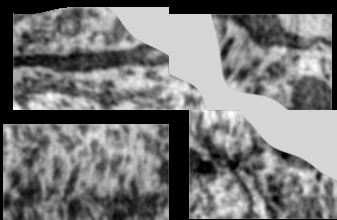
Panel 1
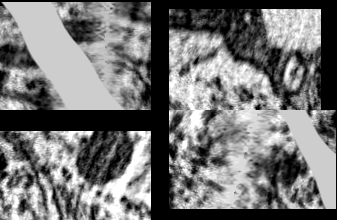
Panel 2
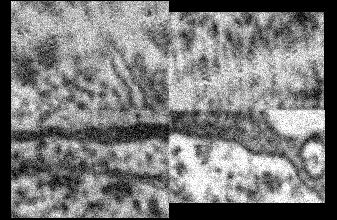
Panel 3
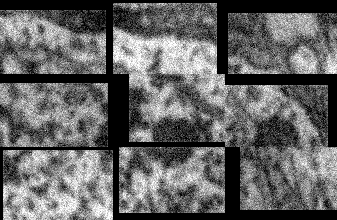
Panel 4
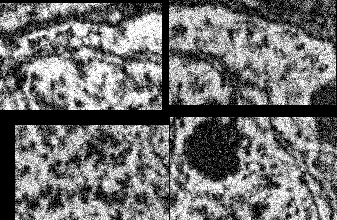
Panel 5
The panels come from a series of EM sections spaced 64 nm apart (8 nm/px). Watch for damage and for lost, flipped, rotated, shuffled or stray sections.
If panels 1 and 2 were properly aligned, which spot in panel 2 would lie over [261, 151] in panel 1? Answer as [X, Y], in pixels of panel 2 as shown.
[60, 154]

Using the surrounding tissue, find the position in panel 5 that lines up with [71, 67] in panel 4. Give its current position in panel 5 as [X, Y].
[119, 61]

